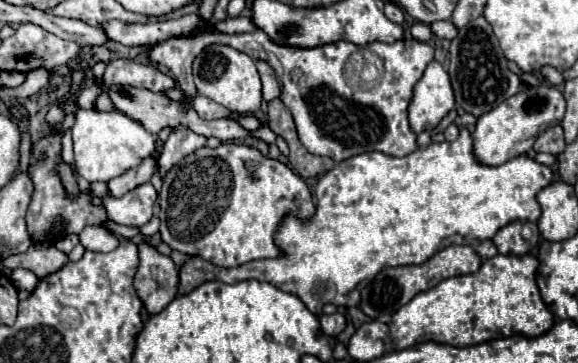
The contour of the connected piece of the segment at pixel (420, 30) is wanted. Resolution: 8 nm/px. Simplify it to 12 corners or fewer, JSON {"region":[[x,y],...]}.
{"region":[[421,22],[412,25],[414,39],[428,42],[434,37],[430,26]]}

